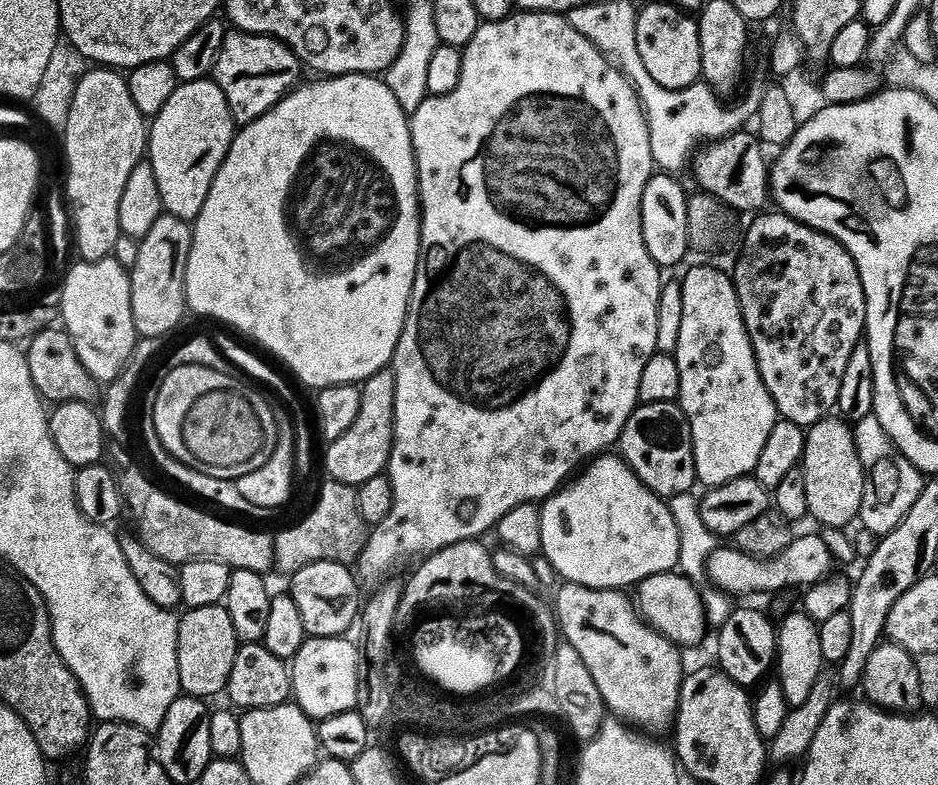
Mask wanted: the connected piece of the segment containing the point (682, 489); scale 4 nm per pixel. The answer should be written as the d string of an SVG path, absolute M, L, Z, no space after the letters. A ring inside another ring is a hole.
M654 402L637 406L622 430L618 452L637 478L665 502L675 495L691 493L697 487L691 426L679 403Z

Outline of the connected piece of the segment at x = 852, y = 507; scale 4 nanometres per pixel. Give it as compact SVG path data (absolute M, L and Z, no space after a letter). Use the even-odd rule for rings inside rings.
M831 416L812 428L807 429L804 444L804 459L801 460L800 470L804 473L806 482L806 496L809 515L820 522L819 525L830 528L847 527L846 524L853 522L859 517L862 498L865 496L864 467L861 458L857 454L855 431L850 424L838 419L838 416Z

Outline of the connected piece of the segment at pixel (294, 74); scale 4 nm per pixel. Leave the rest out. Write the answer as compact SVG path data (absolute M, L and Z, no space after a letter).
M232 30L229 33L228 37L223 37L220 40L218 62L214 73L214 81L216 80L217 86L220 87L220 92L224 95L224 100L228 106L220 100L173 98L151 121L148 163L154 170L159 193L162 194L162 200L166 206L172 206L172 204L199 206L204 204L206 196L210 192L210 186L215 183L216 174L225 160L225 154L233 144L236 133L234 119L240 126L253 124L255 120L262 118L262 114L266 114L274 106L278 106L278 102L301 83L302 65L300 59L283 42L269 36L259 36L249 32Z

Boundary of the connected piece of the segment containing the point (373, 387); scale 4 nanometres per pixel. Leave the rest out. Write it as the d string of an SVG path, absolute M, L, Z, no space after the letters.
M390 370L374 374L364 381L360 388L362 394L362 410L358 410L358 418L342 438L331 441L327 445L328 453L324 456L324 468L327 475L340 484L359 486L370 482L370 478L385 475L388 459L392 453L392 435L394 434L394 398L396 397L396 375Z

